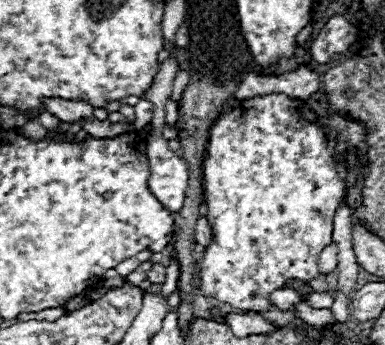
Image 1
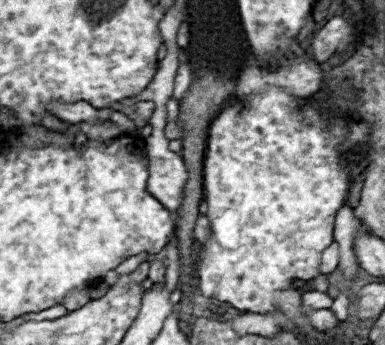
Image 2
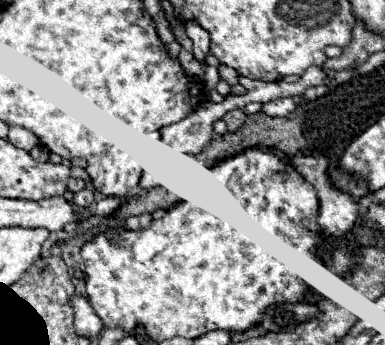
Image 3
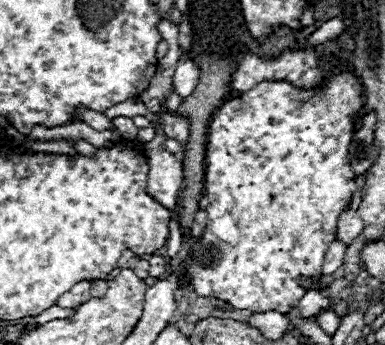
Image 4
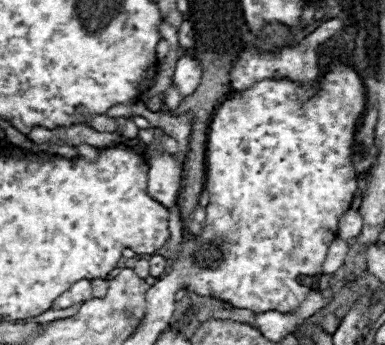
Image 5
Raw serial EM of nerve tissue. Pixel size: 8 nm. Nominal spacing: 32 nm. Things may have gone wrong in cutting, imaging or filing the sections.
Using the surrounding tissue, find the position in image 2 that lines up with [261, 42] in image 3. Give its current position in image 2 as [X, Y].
[113, 56]

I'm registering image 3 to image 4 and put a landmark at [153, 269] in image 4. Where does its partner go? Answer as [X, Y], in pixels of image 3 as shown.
[81, 195]

